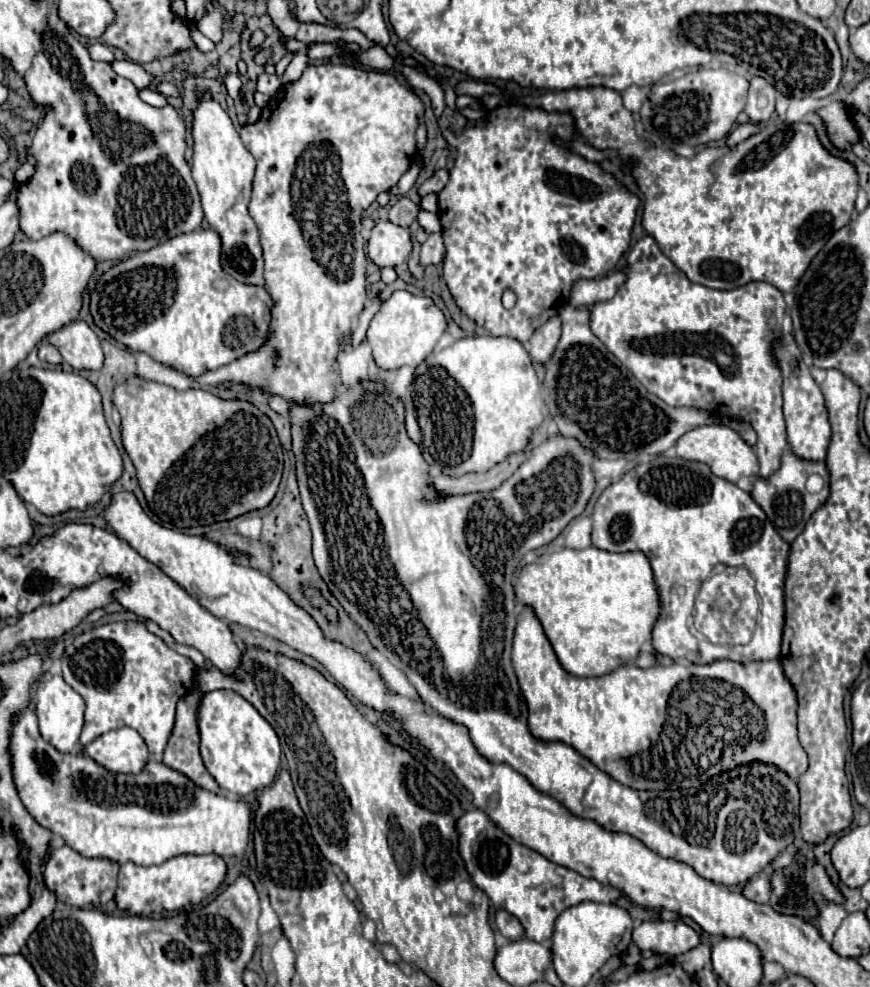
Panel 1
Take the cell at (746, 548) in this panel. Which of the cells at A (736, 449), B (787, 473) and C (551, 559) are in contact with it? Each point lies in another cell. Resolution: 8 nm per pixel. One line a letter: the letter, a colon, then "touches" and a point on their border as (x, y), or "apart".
A: touches (706, 465)
B: touches (769, 520)
C: touches (652, 571)

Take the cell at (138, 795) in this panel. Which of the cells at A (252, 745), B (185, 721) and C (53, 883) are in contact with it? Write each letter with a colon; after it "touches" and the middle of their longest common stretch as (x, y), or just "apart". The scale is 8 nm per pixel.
A: touches (230, 795)
B: touches (186, 776)
C: touches (85, 855)

